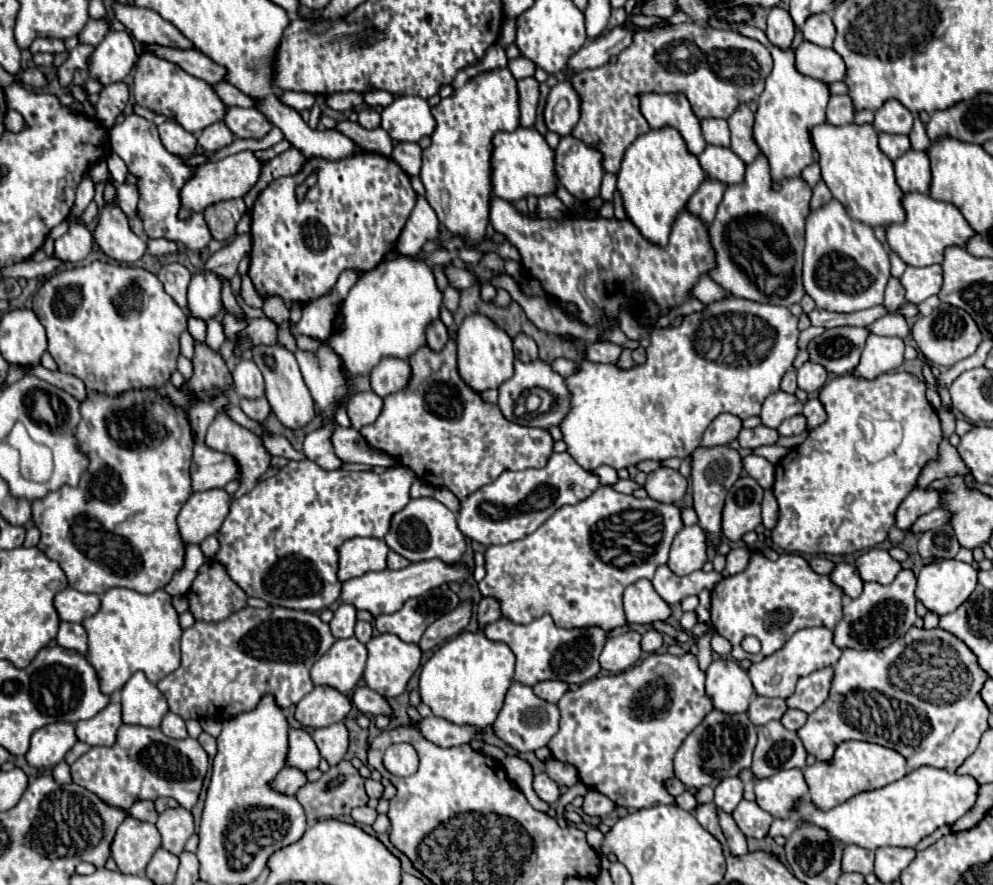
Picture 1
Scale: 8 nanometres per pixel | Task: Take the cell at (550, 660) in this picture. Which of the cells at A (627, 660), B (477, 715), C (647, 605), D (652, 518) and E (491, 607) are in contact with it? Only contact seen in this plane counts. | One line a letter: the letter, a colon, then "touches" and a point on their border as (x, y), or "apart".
A: touches (599, 655)
B: touches (507, 646)
C: apart
D: touches (554, 623)
E: touches (490, 622)

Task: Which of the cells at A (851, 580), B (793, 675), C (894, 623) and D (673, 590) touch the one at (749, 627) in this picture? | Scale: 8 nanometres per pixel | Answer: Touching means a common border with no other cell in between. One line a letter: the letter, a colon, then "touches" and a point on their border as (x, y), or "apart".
A: touches (836, 585)
B: touches (789, 638)
C: touches (840, 614)
D: touches (716, 584)

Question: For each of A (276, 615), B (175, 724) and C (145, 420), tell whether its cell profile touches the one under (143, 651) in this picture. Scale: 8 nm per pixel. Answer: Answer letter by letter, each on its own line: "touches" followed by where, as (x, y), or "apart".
A: touches (180, 659)
B: apart
C: touches (133, 590)

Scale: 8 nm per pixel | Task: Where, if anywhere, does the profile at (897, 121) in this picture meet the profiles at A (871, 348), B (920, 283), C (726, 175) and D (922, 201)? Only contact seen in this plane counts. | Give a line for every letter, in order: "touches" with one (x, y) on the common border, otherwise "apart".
A: apart
B: apart
C: apart
D: apart

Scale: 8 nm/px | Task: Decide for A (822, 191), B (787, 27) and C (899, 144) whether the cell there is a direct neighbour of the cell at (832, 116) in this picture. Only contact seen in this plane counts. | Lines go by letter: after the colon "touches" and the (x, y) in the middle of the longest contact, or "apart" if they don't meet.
A: apart
B: apart
C: apart

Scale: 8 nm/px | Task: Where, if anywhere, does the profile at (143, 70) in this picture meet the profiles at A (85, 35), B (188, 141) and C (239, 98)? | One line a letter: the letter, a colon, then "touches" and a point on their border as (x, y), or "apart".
A: apart
B: touches (182, 126)
C: touches (218, 97)

